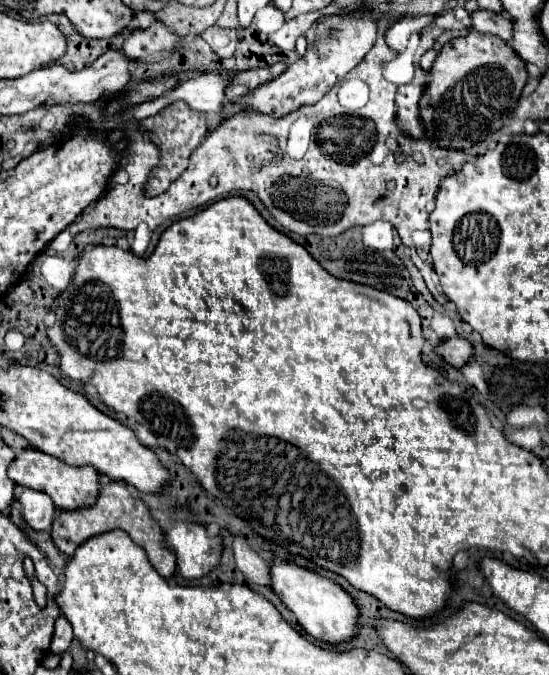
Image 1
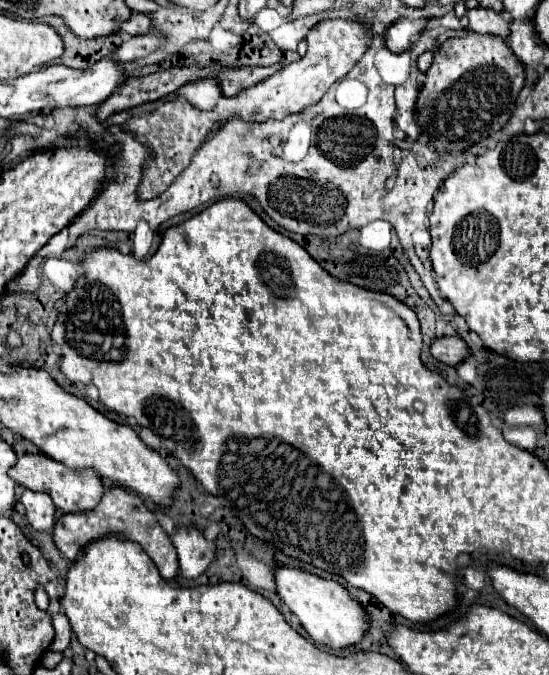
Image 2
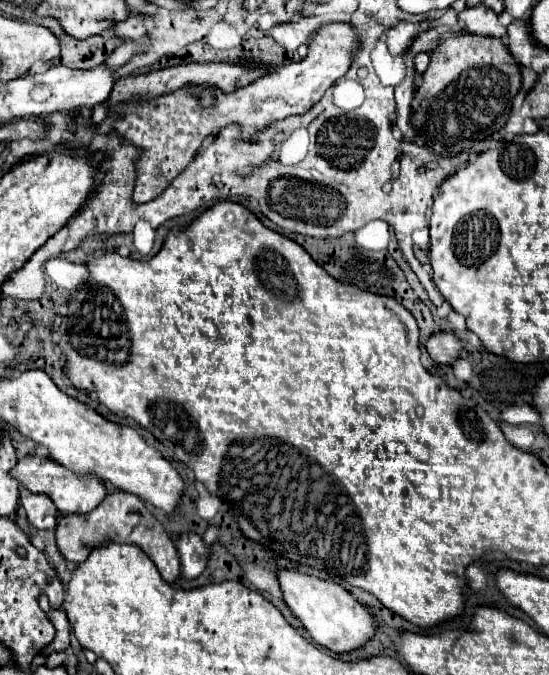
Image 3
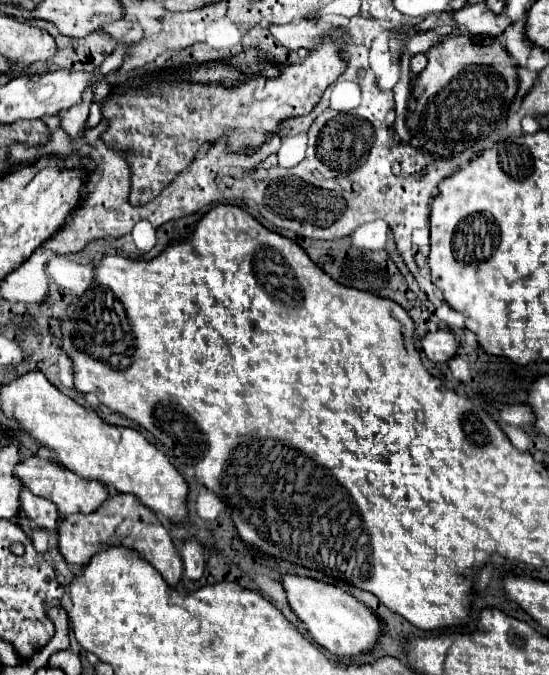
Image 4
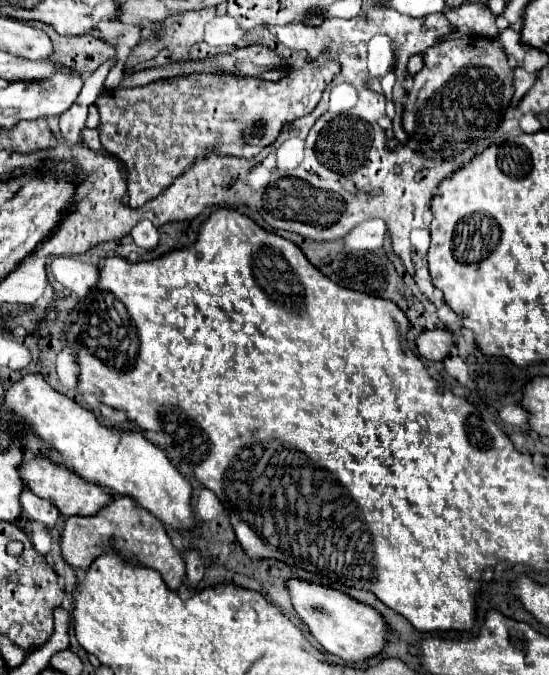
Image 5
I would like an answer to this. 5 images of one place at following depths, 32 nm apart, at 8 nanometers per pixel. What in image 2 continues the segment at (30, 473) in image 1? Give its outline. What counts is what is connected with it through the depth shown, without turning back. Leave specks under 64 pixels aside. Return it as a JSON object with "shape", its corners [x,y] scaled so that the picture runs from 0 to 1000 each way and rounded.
{"shape":[[[36,673],[29,687],[18,693],[18,708],[29,711],[36,720],[66,729],[84,729],[109,759],[153,759],[171,753],[186,738],[186,714],[171,696],[131,696],[95,681],[84,673]]]}

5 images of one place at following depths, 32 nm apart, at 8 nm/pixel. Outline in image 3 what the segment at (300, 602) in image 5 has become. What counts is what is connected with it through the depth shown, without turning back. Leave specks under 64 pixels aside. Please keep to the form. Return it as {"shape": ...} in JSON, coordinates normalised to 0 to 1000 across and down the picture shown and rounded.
{"shape":[[[510,844],[506,865],[525,901],[543,913],[565,945],[605,966],[641,966],[681,942],[678,910],[619,865],[539,844]]]}

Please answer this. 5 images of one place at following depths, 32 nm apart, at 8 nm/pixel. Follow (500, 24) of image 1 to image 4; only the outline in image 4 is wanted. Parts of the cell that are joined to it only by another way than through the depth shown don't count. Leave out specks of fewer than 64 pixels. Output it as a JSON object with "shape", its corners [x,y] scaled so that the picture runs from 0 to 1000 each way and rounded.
{"shape":[[[849,6],[842,15],[827,18],[827,30],[838,41],[863,53],[914,53],[914,41],[903,36],[903,21],[885,6]]]}

